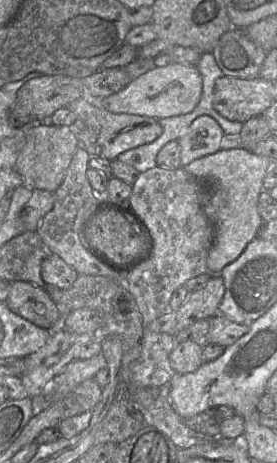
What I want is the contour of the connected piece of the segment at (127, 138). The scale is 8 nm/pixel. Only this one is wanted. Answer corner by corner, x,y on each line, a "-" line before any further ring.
87,96
72,101
66,107
76,116
71,127
76,132
79,145
91,157
100,156
110,161
115,160
119,154
127,150
153,142
163,132
162,126
155,118
135,114
111,113
95,106

